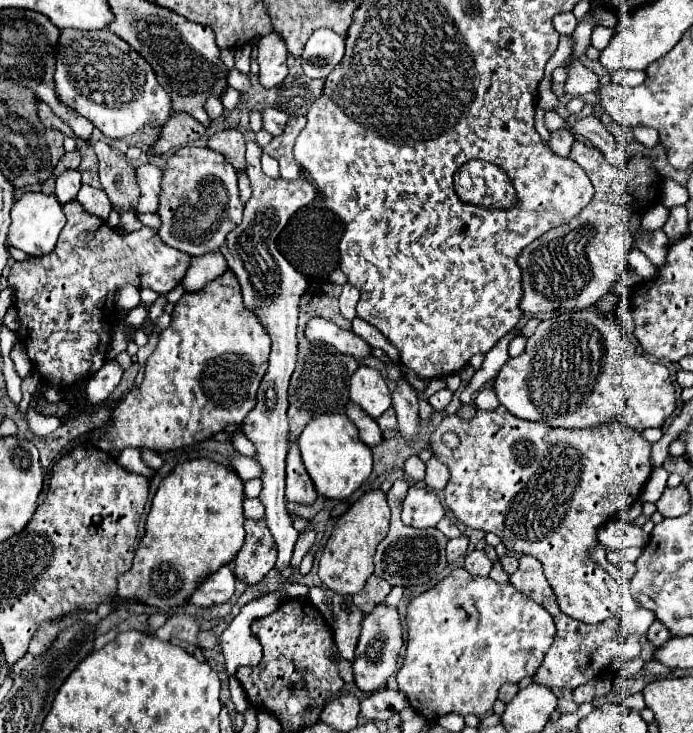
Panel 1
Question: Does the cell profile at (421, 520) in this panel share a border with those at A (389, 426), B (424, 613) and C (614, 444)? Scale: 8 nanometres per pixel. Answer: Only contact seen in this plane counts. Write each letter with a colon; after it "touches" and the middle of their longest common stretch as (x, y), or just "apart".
A: apart
B: apart
C: touches (442, 500)

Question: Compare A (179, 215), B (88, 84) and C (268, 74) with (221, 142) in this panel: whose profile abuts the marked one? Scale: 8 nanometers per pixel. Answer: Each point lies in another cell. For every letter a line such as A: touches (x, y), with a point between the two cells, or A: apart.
A: touches (224, 156)
B: apart
C: apart

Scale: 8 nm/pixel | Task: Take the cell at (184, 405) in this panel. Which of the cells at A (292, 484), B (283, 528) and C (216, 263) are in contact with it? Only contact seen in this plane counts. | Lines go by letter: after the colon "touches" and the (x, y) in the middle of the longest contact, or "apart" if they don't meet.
A: apart
B: touches (265, 331)
C: touches (207, 282)

